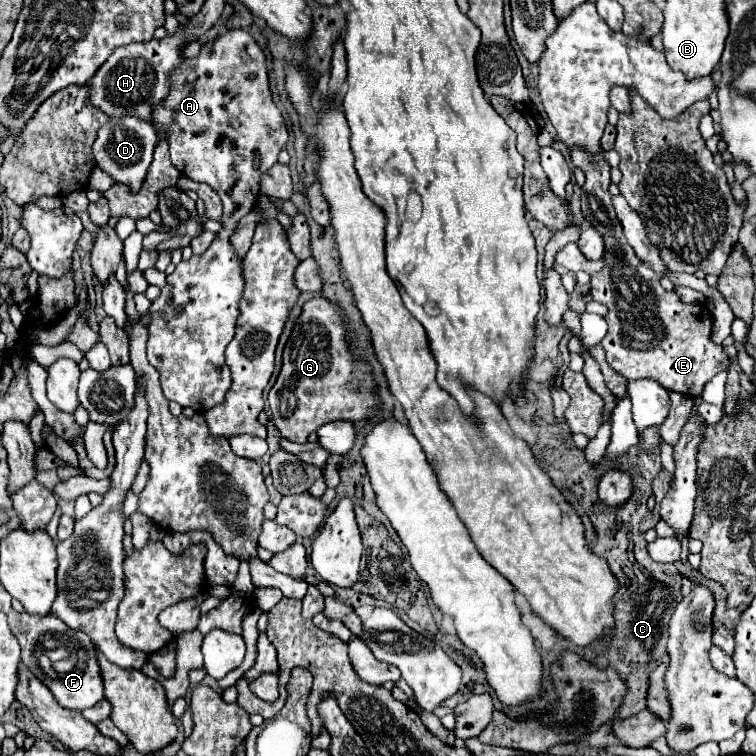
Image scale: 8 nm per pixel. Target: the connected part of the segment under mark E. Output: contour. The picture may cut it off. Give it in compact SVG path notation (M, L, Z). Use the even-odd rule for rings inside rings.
M571 148L569 152L571 152L573 166L583 170L585 178L587 178L585 184L581 186L583 216L597 232L601 232L601 236L605 240L605 256L603 256L605 268L591 276L591 294L597 302L601 302L609 308L609 314L605 316L605 320L609 324L609 332L601 342L607 352L607 364L617 374L621 374L625 380L655 378L655 380L661 380L661 384L665 384L665 388L669 388L673 392L699 398L705 384L717 372L721 372L729 366L729 356L725 354L725 348L711 340L711 326L713 326L711 312L703 304L683 304L675 292L667 292L659 284L659 276L647 264L641 264L641 260L637 260L633 248L627 244L627 240L623 236L621 222L619 222L613 202L611 202L611 192L609 192L611 166L605 160L605 152L603 150L587 152L581 148Z

